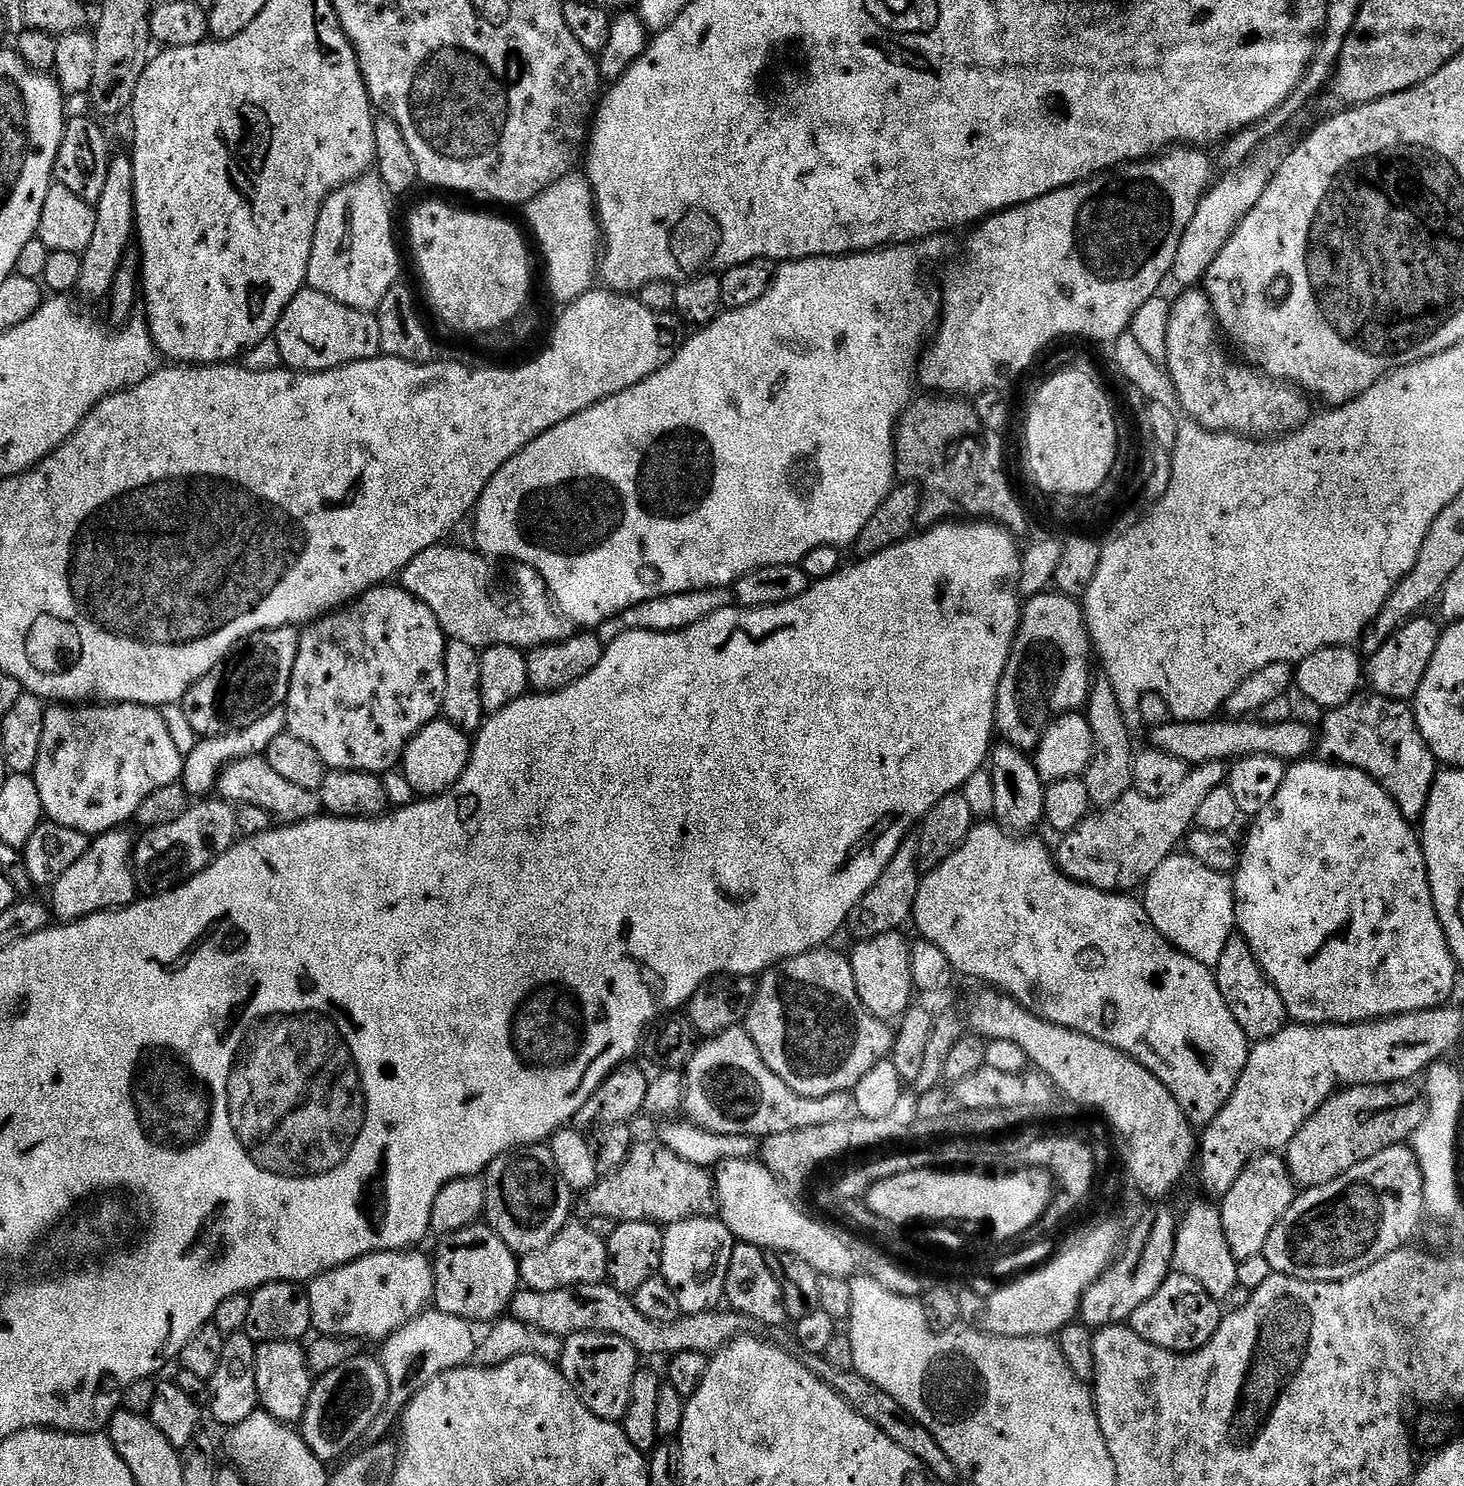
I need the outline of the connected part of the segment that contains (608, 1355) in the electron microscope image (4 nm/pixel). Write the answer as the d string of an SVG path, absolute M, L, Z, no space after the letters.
M579 1332L564 1340L564 1348L560 1351L558 1367L561 1374L570 1382L570 1386L578 1394L583 1404L598 1418L613 1422L623 1421L630 1406L630 1390L634 1386L634 1374L638 1371L638 1354L630 1342L605 1332Z

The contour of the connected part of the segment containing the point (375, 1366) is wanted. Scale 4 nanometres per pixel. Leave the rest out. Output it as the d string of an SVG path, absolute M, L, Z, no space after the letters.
M367 1354L356 1356L350 1361L343 1362L337 1369L321 1375L312 1385L312 1393L306 1402L304 1419L299 1421L298 1431L303 1436L306 1446L323 1462L336 1460L343 1452L354 1447L358 1440L362 1440L370 1424L378 1418L388 1402L387 1376L383 1372L379 1359L372 1360Z

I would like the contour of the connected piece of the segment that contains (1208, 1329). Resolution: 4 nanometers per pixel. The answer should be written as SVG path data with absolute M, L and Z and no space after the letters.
M1170 1274L1154 1298L1146 1298L1138 1310L1134 1310L1130 1321L1132 1331L1138 1333L1146 1342L1171 1352L1196 1352L1218 1330L1222 1319L1221 1305L1194 1278Z

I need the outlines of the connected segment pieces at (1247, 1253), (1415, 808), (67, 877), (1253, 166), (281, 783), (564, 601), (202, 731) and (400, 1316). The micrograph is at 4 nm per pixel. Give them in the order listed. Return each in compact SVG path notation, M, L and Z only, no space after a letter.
M1261 1154L1252 1157L1252 1161L1242 1170L1238 1182L1234 1182L1234 1186L1230 1186L1230 1190L1218 1204L1222 1218L1222 1230L1226 1230L1226 1242L1230 1242L1230 1250L1237 1262L1263 1253L1266 1238L1270 1238L1270 1230L1274 1230L1274 1226L1278 1226L1278 1222L1286 1214L1286 1210L1290 1210L1297 1195L1298 1185L1293 1180L1288 1170L1288 1161L1283 1155Z
M1356 695L1325 715L1328 717L1324 725L1318 728L1315 755L1326 764L1345 764L1348 768L1357 768L1374 777L1407 820L1419 821L1438 775L1438 761L1416 729L1415 711L1405 701L1367 695Z
M113 830L95 837L86 854L82 854L82 858L78 858L78 862L74 862L74 866L51 885L50 912L57 921L71 922L83 916L93 916L96 912L127 908L137 899L136 875L130 863L134 836L124 831L128 830Z
M1268 146L1257 152L1243 166L1224 174L1228 176L1221 180L1219 177L1200 200L1198 210L1194 218L1190 218L1190 226L1186 226L1186 234L1182 236L1182 243L1178 246L1178 258L1174 258L1171 279L1184 284L1180 286L1196 286L1203 281L1210 266L1214 266L1214 260L1232 237L1232 232L1258 206L1262 194L1266 194L1282 159L1282 152L1272 147Z
M260 754L247 756L228 764L220 772L214 792L219 799L233 806L249 804L250 806L260 807L268 813L273 821L284 826L317 819L322 812L322 805L317 793L302 790L302 786L294 786L294 782L282 778L282 774L276 773L268 765L267 759Z
M929 238L923 242L885 246L870 252L854 252L847 256L811 256L808 260L790 260L781 263L776 269L776 276L772 280L770 290L766 290L766 294L762 298L758 298L758 302L754 302L750 306L721 311L711 324L693 331L696 333L689 340L687 337L681 343L676 350L676 357L666 367L659 368L650 378L598 402L593 408L588 408L582 414L574 414L574 418L546 430L546 434L542 434L534 442L530 442L519 454L510 458L510 462L506 462L506 466L502 466L502 470L498 470L498 474L494 474L494 478L488 483L486 490L480 496L480 501L475 506L477 544L475 547L485 557L501 556L504 562L515 562L532 567L548 585L548 591L555 607L574 625L592 626L588 624L593 624L593 626L599 626L605 624L607 620L613 620L615 616L619 616L626 609L638 606L647 600L662 598L670 594L697 592L707 588L727 588L735 585L736 581L742 579L746 574L759 568L769 568L779 564L800 564L806 558L806 554L810 554L810 550L821 548L823 544L829 544L831 548L838 549L843 549L844 544L855 545L858 534L862 534L862 526L866 526L866 522L870 522L870 518L874 518L878 506L882 506L882 502L890 495L898 480L896 426L908 405L913 403L912 384L914 388L914 377L918 372L920 357L925 351L926 341L937 331L938 317L942 312L941 305L937 301L936 304L932 301L931 294L926 289L920 288L920 271L923 270L927 260L936 260L943 254L944 244L942 241L943 239L940 238Z
M271 628L254 634L236 645L221 664L214 666L197 684L189 688L182 701L184 720L197 737L225 736L246 726L254 726L258 718L266 718L270 710L287 701L294 662L298 658L301 629Z
M383 1250L323 1272L307 1285L313 1329L321 1336L385 1341L429 1307L436 1290L434 1264L417 1250Z

